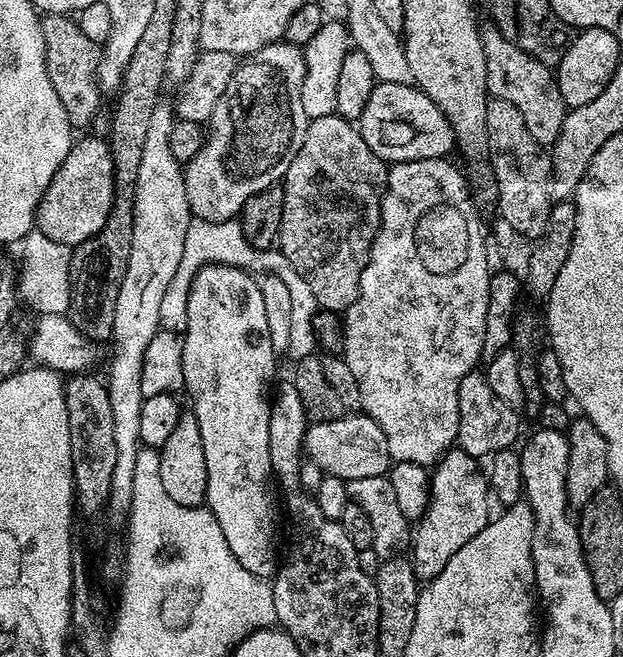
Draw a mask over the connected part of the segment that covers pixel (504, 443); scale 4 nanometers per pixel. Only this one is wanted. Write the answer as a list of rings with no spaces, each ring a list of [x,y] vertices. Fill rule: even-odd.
[[[473,370],[466,374],[466,378],[462,378],[462,386],[458,386],[456,444],[466,454],[477,458],[490,458],[495,452],[513,447],[517,443],[515,440],[521,439],[520,420],[522,421],[521,413],[506,406],[506,402],[502,402],[502,398],[498,398],[498,394],[490,390],[490,382],[483,371]]]

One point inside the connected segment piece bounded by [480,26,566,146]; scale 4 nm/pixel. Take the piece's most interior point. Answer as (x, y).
(512, 75)

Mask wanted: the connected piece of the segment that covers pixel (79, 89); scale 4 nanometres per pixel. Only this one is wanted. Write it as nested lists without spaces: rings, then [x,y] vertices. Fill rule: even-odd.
[[[60,14],[53,24],[42,23],[42,42],[46,48],[46,70],[50,74],[50,86],[58,94],[73,129],[84,130],[100,108],[101,85],[96,82],[96,67],[100,61],[101,49],[86,34],[82,34],[79,23],[71,15]]]

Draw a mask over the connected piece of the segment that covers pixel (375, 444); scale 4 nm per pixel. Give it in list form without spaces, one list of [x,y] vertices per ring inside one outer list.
[[[363,412],[331,419],[330,422],[311,423],[304,436],[304,449],[307,459],[319,466],[325,475],[340,477],[346,482],[385,475],[392,464],[386,434],[376,420]]]

